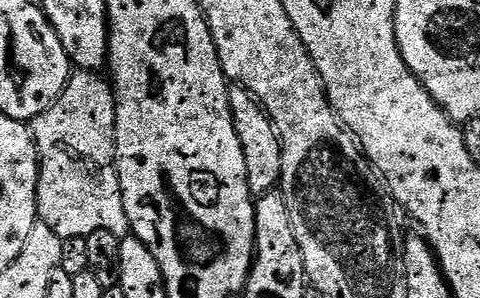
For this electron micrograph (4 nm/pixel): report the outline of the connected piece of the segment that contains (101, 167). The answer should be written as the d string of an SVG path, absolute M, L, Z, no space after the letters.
M78 70L71 75L66 83L66 88L60 94L60 98L44 114L40 114L32 122L32 135L34 144L38 147L38 219L53 230L63 240L71 240L77 236L85 238L96 230L112 230L119 238L130 232L128 214L124 214L124 202L120 190L120 178L114 165L114 127L116 126L116 110L114 109L114 90L105 79L101 80L98 72L87 72Z

